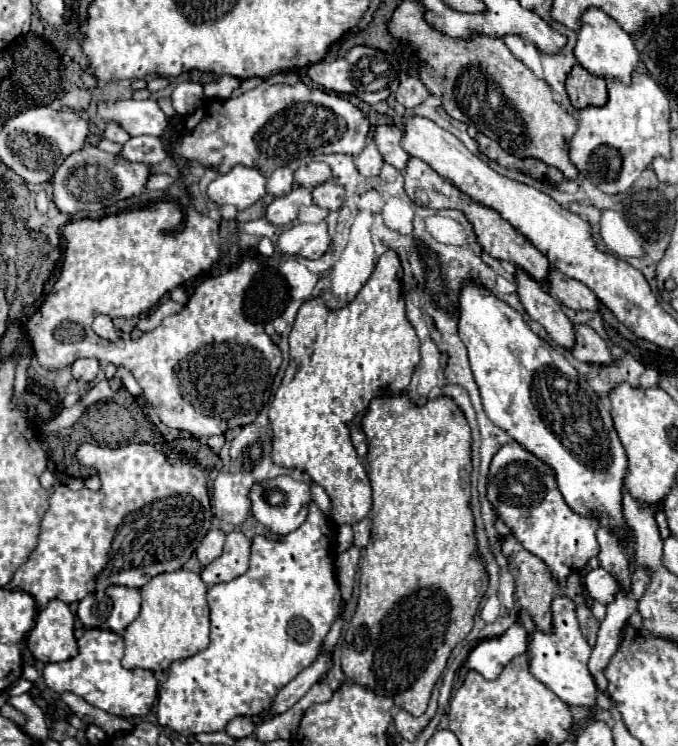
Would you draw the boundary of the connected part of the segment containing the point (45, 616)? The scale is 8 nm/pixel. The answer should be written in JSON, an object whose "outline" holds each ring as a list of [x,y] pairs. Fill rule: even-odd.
{"outline":[[[52,599],[36,617],[36,625],[28,635],[28,649],[32,655],[42,663],[52,661],[68,661],[78,655],[78,645],[74,637],[74,615],[70,613],[68,605],[60,599]]]}

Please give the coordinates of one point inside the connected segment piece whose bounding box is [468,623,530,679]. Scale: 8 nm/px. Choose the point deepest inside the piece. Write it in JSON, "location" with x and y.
{"location":[489,657]}

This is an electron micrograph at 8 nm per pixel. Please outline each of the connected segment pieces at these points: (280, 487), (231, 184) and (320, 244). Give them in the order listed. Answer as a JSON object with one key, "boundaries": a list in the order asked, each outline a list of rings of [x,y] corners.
{"boundaries":[[[[280,475],[280,477],[274,477],[274,479],[266,479],[258,485],[254,483],[248,497],[252,501],[254,517],[266,529],[270,529],[276,535],[286,535],[286,533],[292,533],[296,527],[300,527],[300,523],[304,523],[304,519],[306,519],[308,503],[312,501],[310,485],[308,483],[298,483],[290,475]]],[[[236,165],[232,171],[218,175],[208,185],[208,199],[216,205],[234,205],[238,211],[248,209],[266,195],[266,177],[252,167]]],[[[324,221],[310,225],[310,223],[300,223],[288,229],[286,233],[280,235],[278,245],[282,253],[290,255],[300,255],[306,259],[318,259],[326,249],[330,247],[330,235],[328,227]]]]}

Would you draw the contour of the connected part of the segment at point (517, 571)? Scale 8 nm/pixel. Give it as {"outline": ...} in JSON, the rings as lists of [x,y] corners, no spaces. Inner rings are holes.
{"outline":[[[510,535],[510,537],[504,537],[504,541],[502,541],[502,551],[504,551],[504,555],[506,555],[508,563],[510,563],[510,571],[512,571],[514,577],[516,577],[518,603],[520,603],[520,607],[524,607],[524,609],[532,615],[536,627],[538,627],[542,633],[550,633],[550,631],[552,631],[552,613],[550,613],[552,601],[554,601],[556,597],[560,597],[560,595],[570,597],[570,599],[574,601],[574,605],[576,605],[576,617],[578,617],[580,629],[582,629],[586,641],[588,641],[590,647],[592,647],[592,645],[596,643],[598,619],[592,615],[592,611],[590,611],[590,609],[586,607],[586,603],[584,603],[584,589],[582,589],[582,583],[580,583],[578,573],[570,573],[564,581],[556,581],[556,579],[550,575],[546,563],[544,563],[542,559],[538,559],[536,555],[532,555],[530,551],[526,551],[526,549],[516,541],[516,537],[512,537],[512,535]]]}

